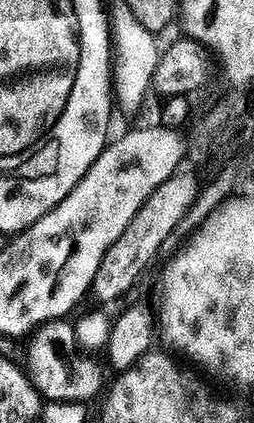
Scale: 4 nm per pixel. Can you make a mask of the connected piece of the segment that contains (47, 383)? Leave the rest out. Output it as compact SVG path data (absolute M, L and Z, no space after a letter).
M51 321L36 329L28 339L29 366L27 373L42 399L53 402L85 402L101 390L101 370L92 357L86 356L77 339L72 321Z

